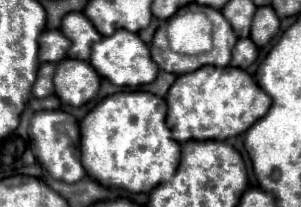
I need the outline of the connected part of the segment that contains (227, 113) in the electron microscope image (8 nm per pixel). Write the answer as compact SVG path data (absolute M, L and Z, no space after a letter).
M204 66L176 78L166 96L166 124L176 142L186 140L228 140L244 134L272 106L272 98L242 68Z

